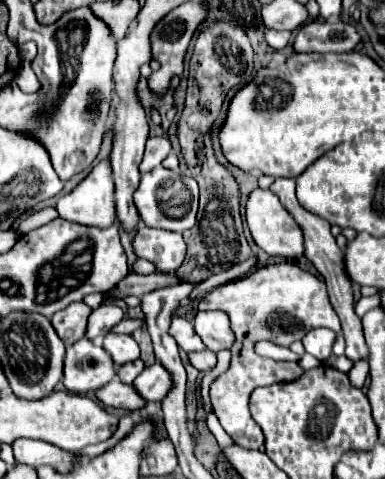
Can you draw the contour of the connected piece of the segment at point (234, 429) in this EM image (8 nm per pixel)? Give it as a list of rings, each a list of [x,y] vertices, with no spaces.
[[[278,263],[268,267],[258,267],[252,275],[230,281],[206,293],[198,305],[200,311],[220,309],[226,311],[232,321],[232,331],[236,333],[236,343],[232,347],[232,361],[228,371],[218,375],[210,383],[210,401],[214,415],[218,417],[224,431],[240,445],[258,449],[264,445],[264,433],[258,423],[250,417],[248,399],[256,387],[272,385],[276,381],[294,381],[300,377],[298,363],[272,361],[254,353],[254,343],[260,339],[270,339],[278,345],[288,347],[290,343],[304,337],[314,327],[326,327],[340,333],[340,319],[332,309],[326,293],[326,285],[316,275],[300,269],[296,263]]]

